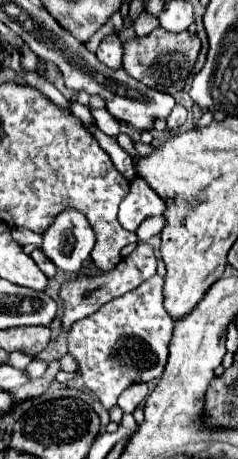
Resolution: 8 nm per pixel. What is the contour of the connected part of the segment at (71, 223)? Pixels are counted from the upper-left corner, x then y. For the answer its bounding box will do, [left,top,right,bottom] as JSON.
[41,209,95,273]

